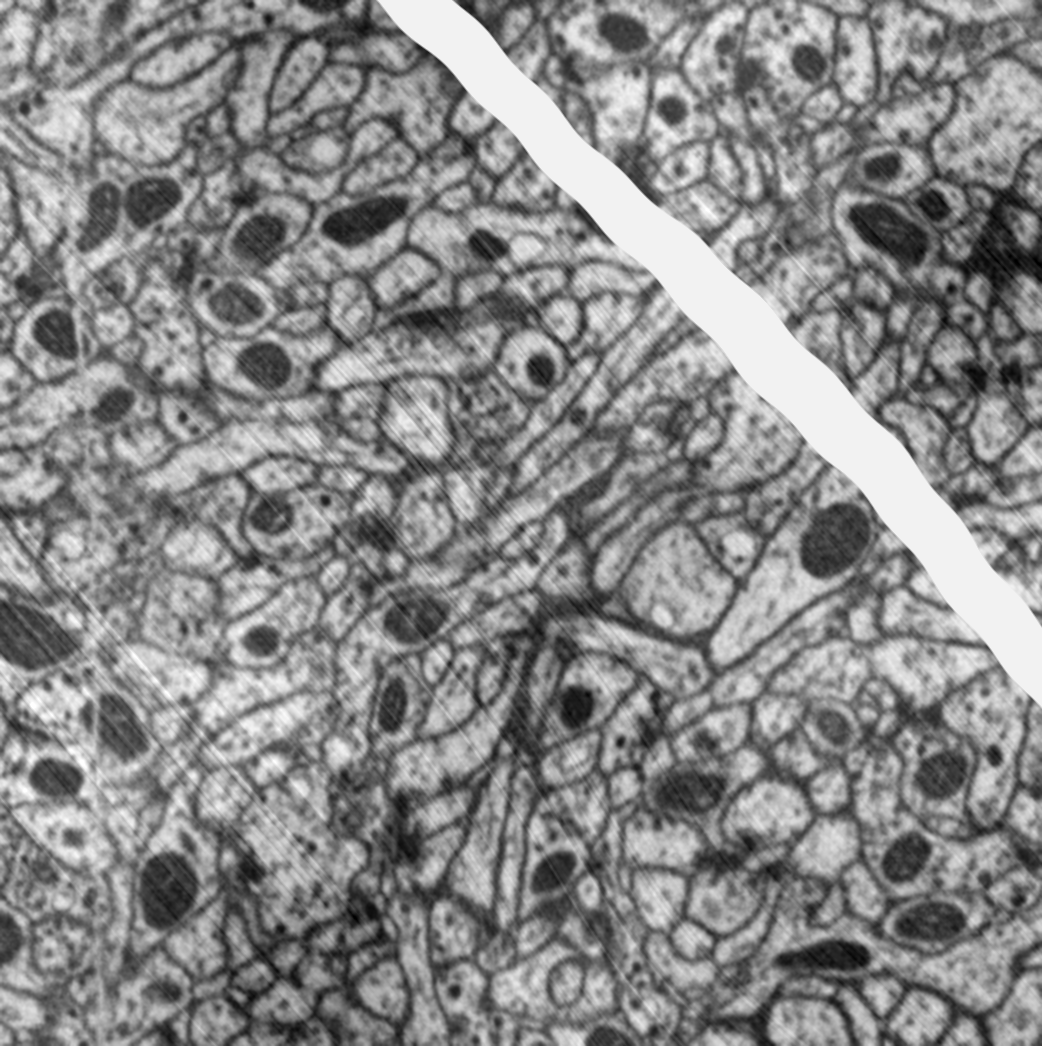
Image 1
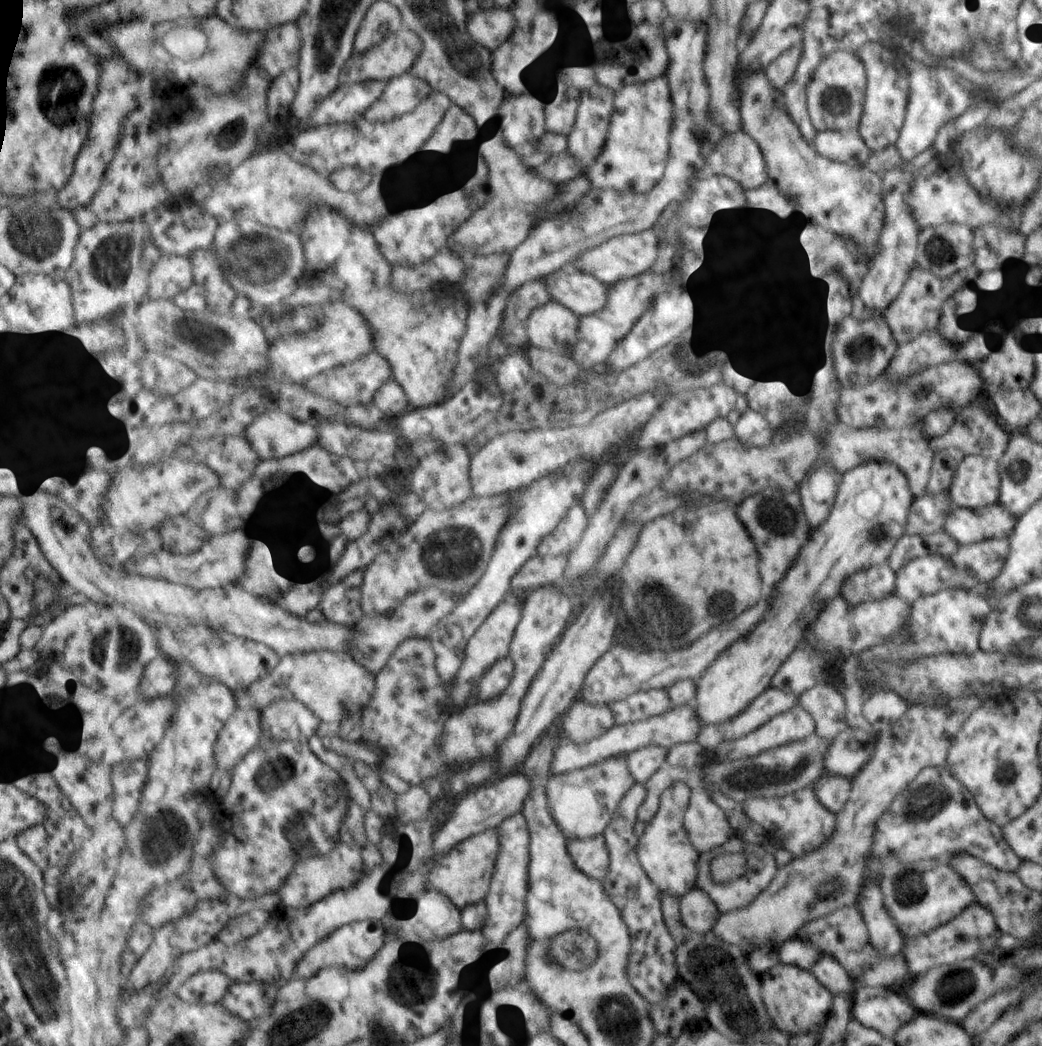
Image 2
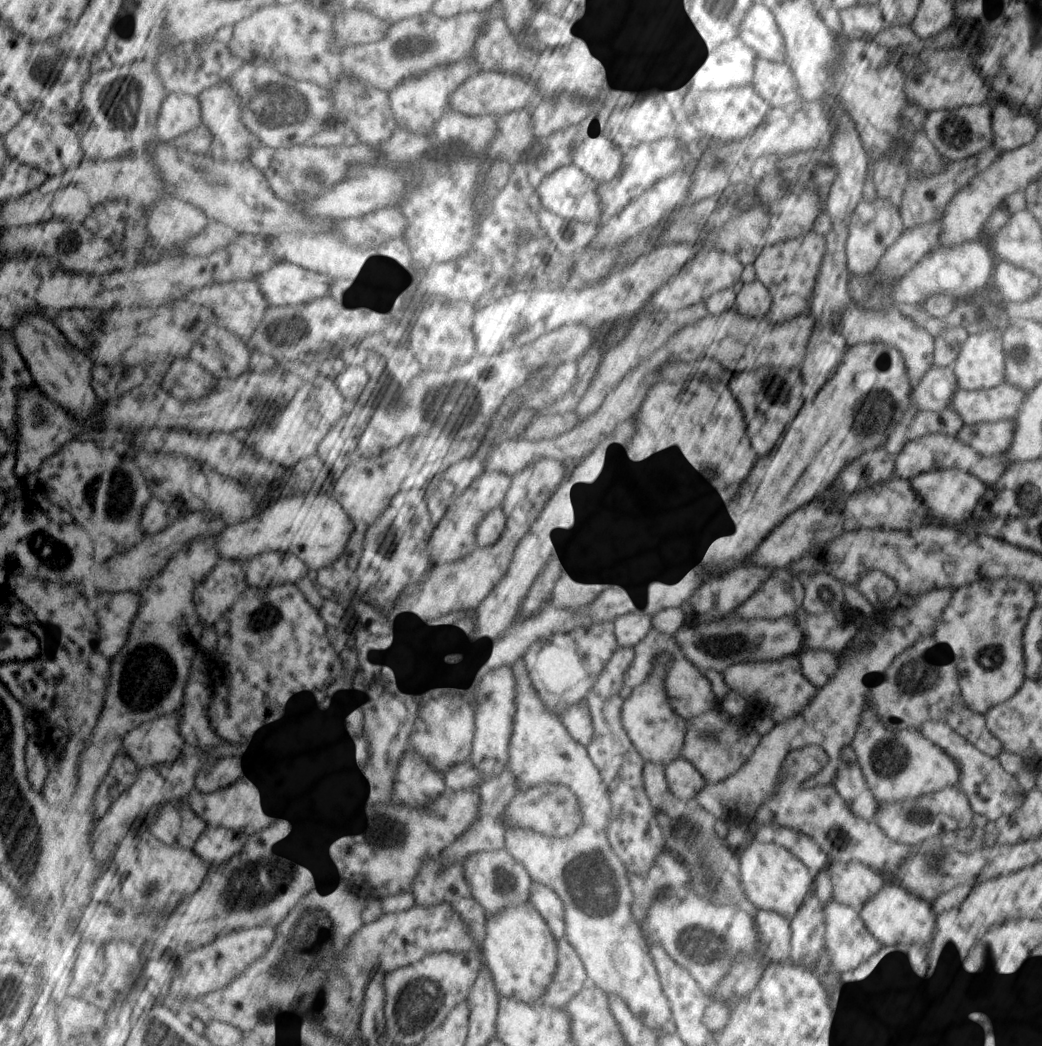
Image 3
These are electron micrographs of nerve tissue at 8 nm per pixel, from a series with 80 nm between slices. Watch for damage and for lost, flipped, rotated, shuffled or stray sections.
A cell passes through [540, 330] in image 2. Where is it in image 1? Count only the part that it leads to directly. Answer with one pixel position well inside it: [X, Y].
[532, 362]

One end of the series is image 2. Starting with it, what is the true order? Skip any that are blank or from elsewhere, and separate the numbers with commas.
2, 3, 1

